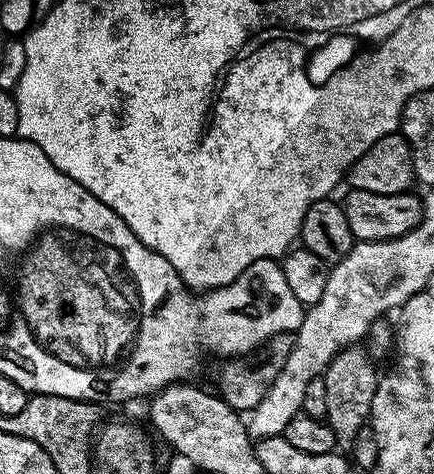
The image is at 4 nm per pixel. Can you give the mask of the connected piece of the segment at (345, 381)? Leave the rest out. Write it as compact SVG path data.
M359 345L347 347L331 360L328 369L322 376L326 388L326 423L335 433L338 448L350 450L355 444L359 432L371 417L371 405L374 403L375 393L379 382L379 373L375 371L376 364L369 353Z

